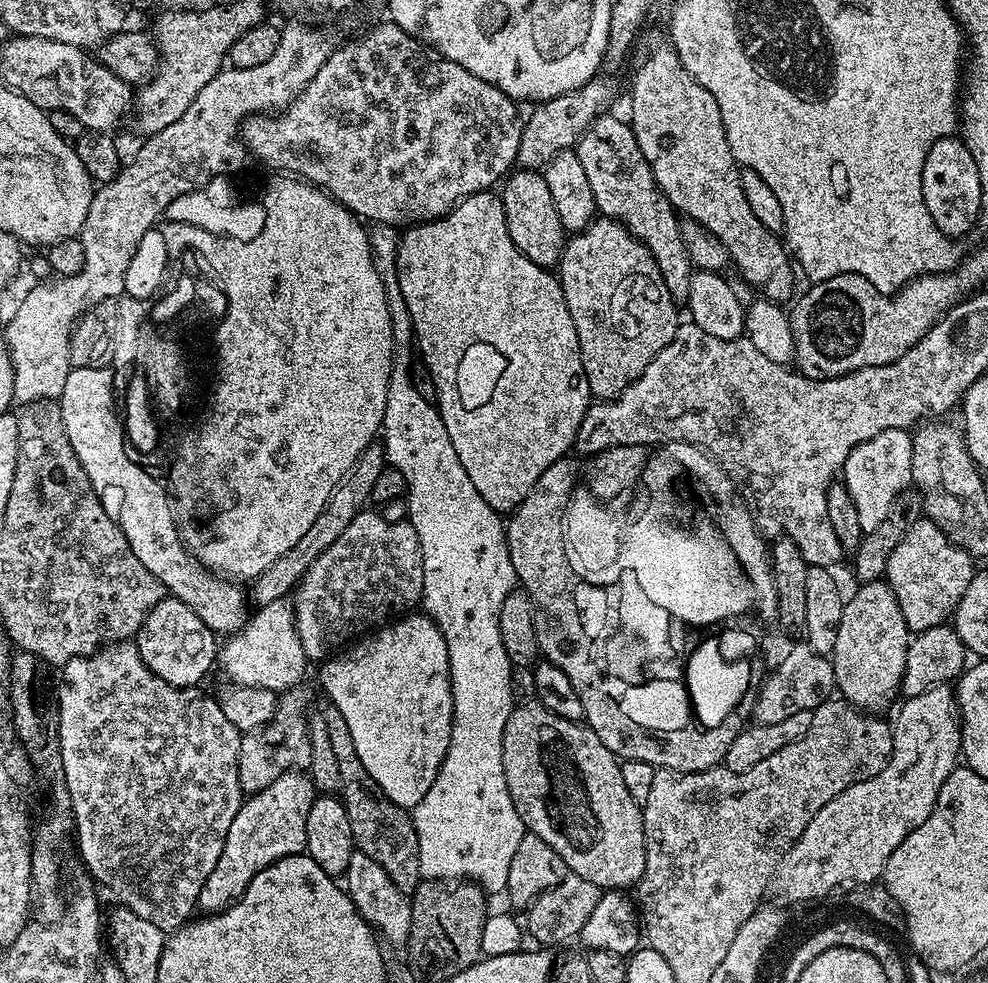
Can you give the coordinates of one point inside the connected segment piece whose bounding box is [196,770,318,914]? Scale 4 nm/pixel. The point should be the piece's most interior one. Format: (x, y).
(270, 825)

